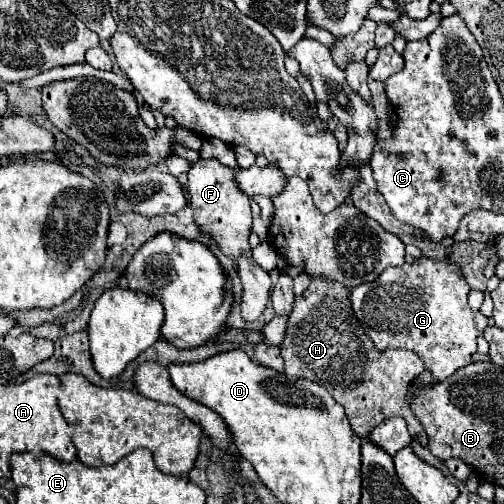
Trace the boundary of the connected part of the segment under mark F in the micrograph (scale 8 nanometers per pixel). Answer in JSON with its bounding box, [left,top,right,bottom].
[188,160,252,264]

